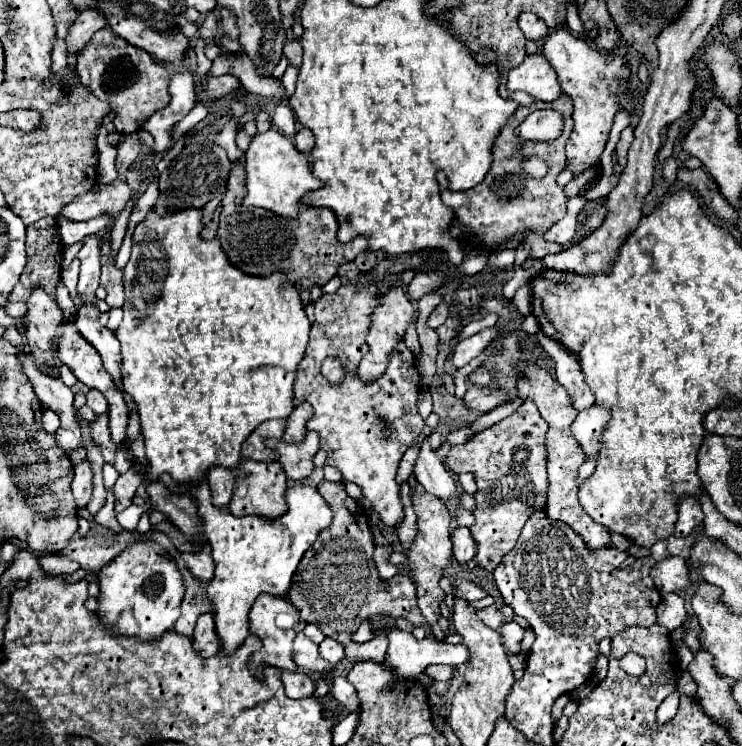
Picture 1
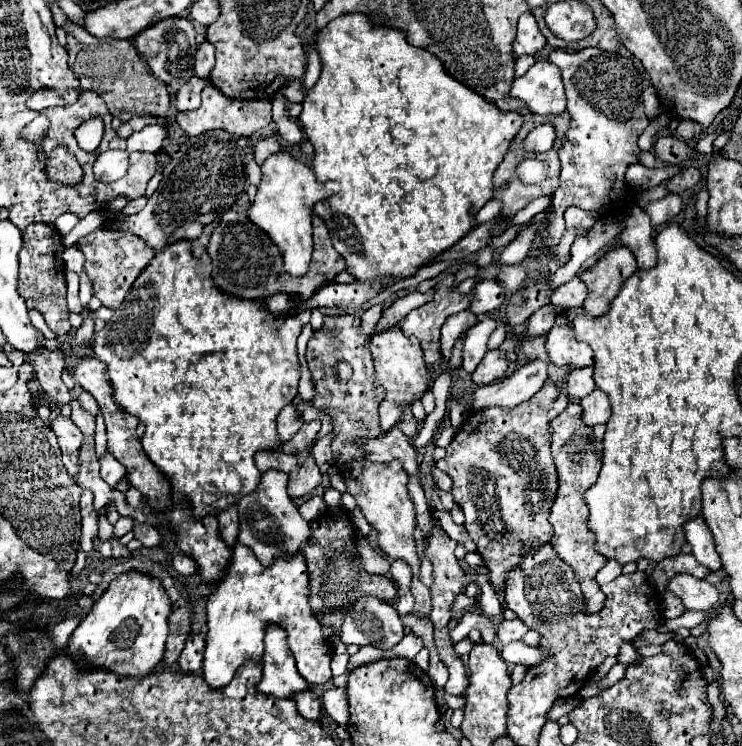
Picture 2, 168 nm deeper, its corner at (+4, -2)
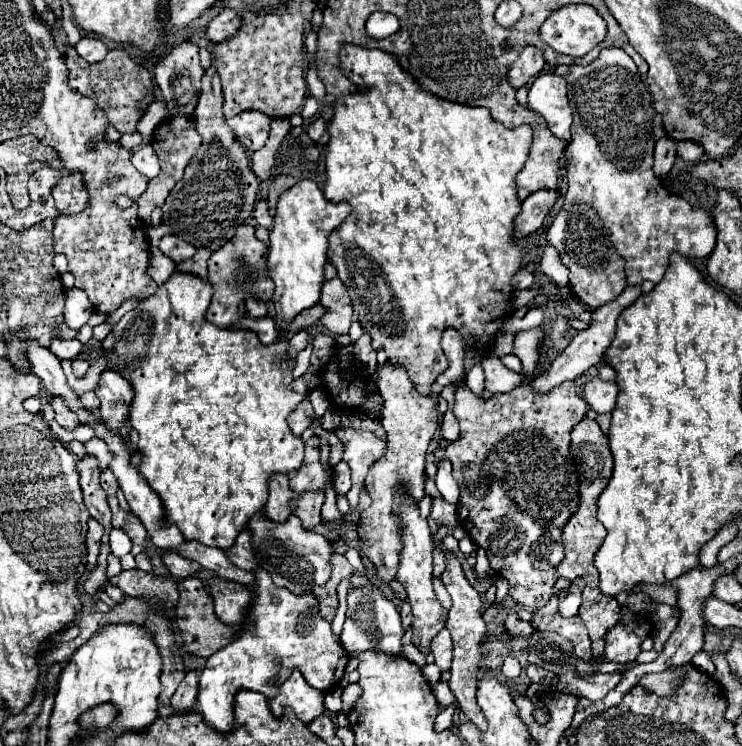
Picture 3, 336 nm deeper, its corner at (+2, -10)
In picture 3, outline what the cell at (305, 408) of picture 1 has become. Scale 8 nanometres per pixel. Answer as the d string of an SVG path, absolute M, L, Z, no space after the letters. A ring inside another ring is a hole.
M312 436L306 442L306 458L302 468L290 476L290 488L296 494L304 494L304 492L324 492L328 486L332 486L332 472L322 468L320 440L318 436Z

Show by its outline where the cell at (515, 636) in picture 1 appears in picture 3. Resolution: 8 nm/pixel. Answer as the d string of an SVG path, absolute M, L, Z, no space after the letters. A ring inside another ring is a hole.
M510 612L510 614L508 614L508 618L506 618L506 628L508 628L508 634L512 634L512 636L530 636L530 634L534 632L532 624L520 620L516 612Z

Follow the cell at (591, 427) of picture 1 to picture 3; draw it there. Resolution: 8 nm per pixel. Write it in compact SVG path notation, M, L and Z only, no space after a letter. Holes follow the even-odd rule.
M592 378L584 386L584 398L596 414L612 412L612 408L616 406L616 396L618 396L618 386L612 380L606 382L600 378Z

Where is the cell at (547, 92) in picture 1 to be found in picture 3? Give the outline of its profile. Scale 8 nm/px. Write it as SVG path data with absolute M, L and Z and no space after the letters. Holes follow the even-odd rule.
M540 74L534 78L528 92L530 110L538 112L548 128L560 138L570 142L572 108L568 104L566 80L558 74Z

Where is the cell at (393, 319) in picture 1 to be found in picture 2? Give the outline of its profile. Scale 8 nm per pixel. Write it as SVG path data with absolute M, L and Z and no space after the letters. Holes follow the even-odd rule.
M398 324L384 330L382 334L376 334L370 344L372 358L374 358L374 378L376 386L384 386L386 398L380 404L380 426L382 430L390 430L402 412L402 406L412 404L416 398L422 398L422 394L428 388L428 376L426 376L426 364L424 354L420 350L420 342L416 338L408 338Z

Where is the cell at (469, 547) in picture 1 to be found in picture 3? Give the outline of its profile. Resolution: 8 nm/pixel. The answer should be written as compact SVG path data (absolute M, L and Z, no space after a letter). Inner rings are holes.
M442 496L432 498L432 512L430 512L430 518L442 522L444 526L456 526L456 524L458 524L456 506L448 504Z

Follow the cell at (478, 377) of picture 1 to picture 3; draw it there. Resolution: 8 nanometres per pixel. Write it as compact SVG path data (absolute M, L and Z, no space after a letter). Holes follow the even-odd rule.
M494 354L484 356L482 366L486 372L486 390L492 394L504 394L522 384L522 374L508 370Z

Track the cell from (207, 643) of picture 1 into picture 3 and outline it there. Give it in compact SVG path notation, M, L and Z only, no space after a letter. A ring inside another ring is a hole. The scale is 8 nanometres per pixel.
M188 670L182 684L178 686L176 694L172 696L172 710L174 712L196 712L196 688L198 688L198 672Z

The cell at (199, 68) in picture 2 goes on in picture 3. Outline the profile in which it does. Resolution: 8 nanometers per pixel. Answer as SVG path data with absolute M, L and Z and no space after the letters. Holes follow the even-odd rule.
M208 68L202 78L202 92L194 110L196 128L202 136L202 148L192 164L186 168L184 178L172 188L166 204L162 206L164 220L158 228L148 226L150 248L156 248L164 234L172 234L192 244L194 248L218 250L226 240L234 238L238 226L242 226L254 212L258 200L260 182L250 168L246 148L234 138L234 132L226 126L222 114L222 88L214 68Z

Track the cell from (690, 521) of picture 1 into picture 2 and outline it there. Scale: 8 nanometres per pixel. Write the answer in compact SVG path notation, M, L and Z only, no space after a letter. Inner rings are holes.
M696 516L684 524L684 532L686 532L686 540L692 544L694 558L712 572L720 570L722 562L714 548L714 538L712 538L712 532L708 530L706 522L700 516Z

